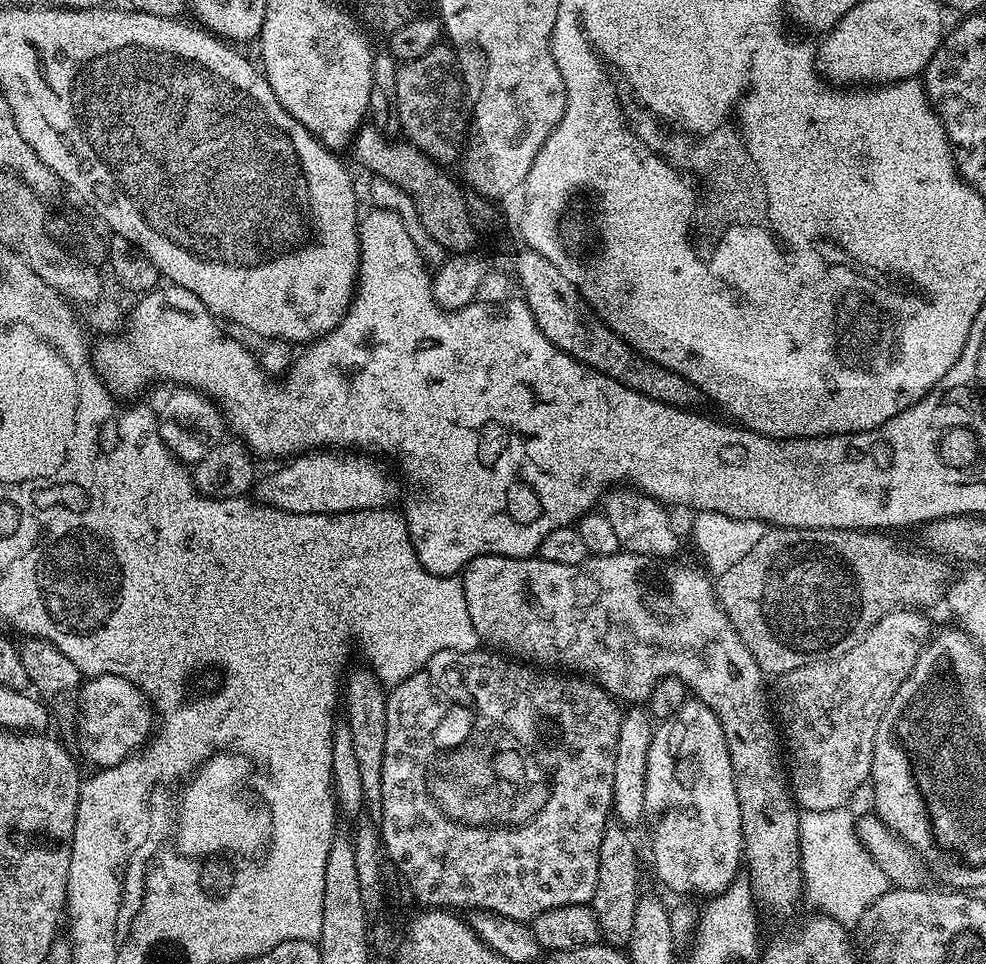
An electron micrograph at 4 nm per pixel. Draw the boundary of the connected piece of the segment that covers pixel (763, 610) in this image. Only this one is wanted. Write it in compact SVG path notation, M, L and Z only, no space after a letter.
M772 526L765 531L762 538L758 538L758 546L754 546L754 550L750 550L750 554L746 554L746 558L742 558L742 562L734 562L734 566L730 566L730 570L719 573L718 579L715 581L716 597L720 599L720 604L724 607L724 612L730 618L732 625L740 631L742 642L746 642L750 654L758 662L762 671L769 677L779 678L790 670L810 666L810 662L838 658L838 654L846 654L846 650L854 650L854 646L858 646L858 642L862 642L862 638L866 638L869 630L883 616L895 612L897 608L903 606L913 610L928 610L931 604L936 604L939 600L941 603L945 599L948 585L954 576L954 572L948 569L949 561L923 547L920 547L921 549L907 548L906 545L899 544L892 536L895 535L885 534L880 530L861 530L859 528L782 528Z

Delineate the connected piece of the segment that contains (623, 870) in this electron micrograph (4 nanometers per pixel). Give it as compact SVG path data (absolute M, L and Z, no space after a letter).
M610 822L603 832L599 851L598 885L595 886L591 907L599 920L603 939L613 947L629 945L634 930L634 916L640 897L640 864L632 834L618 822Z

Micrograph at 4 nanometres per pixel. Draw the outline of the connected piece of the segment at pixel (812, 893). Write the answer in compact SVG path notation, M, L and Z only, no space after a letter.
M839 808L821 812L804 812L800 817L800 869L804 872L806 896L817 904L825 916L832 916L845 926L859 925L862 914L889 889L886 874L870 858L856 833L853 813Z

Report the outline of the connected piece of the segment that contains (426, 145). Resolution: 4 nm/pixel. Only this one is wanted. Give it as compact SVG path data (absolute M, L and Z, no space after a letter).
M438 42L420 58L403 61L398 67L398 118L403 139L441 166L449 166L455 160L457 163L462 156L472 111L484 81L484 66L484 57L479 51L451 42Z

